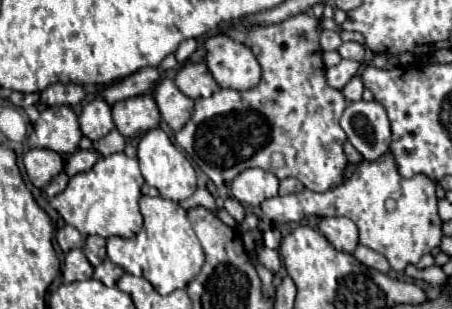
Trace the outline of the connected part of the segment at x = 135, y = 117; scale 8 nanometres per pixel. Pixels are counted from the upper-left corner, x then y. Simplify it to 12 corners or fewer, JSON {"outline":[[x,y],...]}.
{"outline":[[152,95],[112,105],[116,129],[138,137],[160,123]]}

